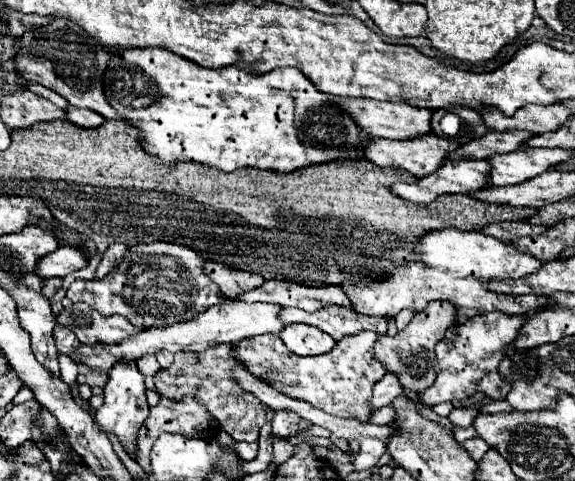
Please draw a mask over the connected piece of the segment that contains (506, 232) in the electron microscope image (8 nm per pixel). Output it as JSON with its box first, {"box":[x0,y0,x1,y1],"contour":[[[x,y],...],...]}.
{"box":[480,222,548,242],"contour":[[[498,222],[498,224],[490,224],[490,226],[482,228],[480,232],[494,236],[498,240],[514,242],[514,240],[524,238],[524,236],[540,236],[546,230],[548,230],[546,226],[534,226],[528,222]]]}

